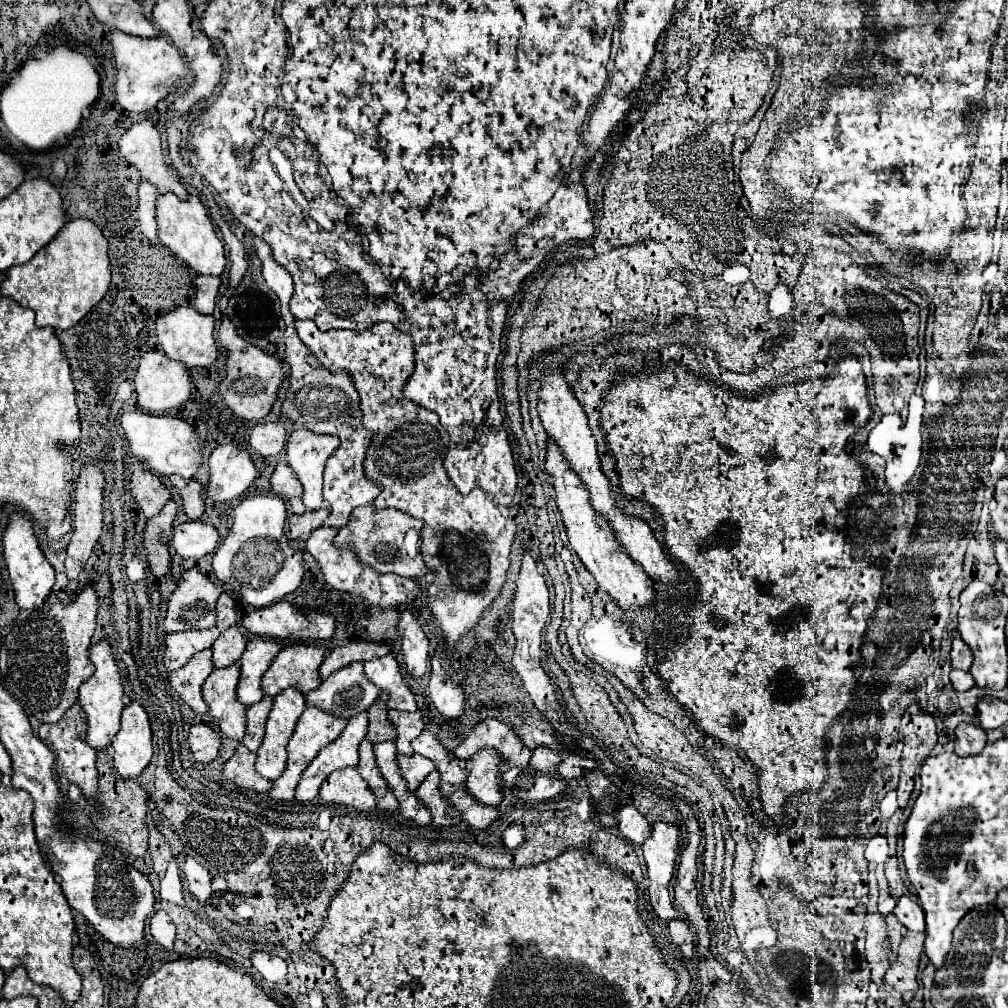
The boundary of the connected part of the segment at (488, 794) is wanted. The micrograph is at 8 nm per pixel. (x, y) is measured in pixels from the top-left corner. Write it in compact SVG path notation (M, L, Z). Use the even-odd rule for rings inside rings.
M490 748L478 750L474 758L466 760L466 768L470 768L466 788L478 802L490 806L502 802L500 764L502 764L502 756L498 754L498 750L490 750Z

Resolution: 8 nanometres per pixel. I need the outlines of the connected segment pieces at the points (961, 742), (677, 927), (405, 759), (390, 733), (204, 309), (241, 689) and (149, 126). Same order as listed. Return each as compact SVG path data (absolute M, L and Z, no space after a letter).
M960 724L956 728L956 754L970 756L982 752L986 746L986 732L976 724Z
M670 920L668 928L670 928L670 936L672 936L674 944L678 944L680 950L684 952L684 956L691 959L694 956L694 942L692 942L692 934L690 934L688 924L682 920Z
M400 754L398 756L398 764L400 764L400 770L402 770L402 778L406 780L408 784L408 790L416 790L424 778L434 772L434 762L430 762L428 758L422 758L418 754L410 754L410 756L404 756Z
M382 692L378 696L378 700L374 702L372 708L368 708L368 734L366 738L374 744L378 742L384 742L384 740L394 740L396 738L396 730L394 730L394 724L390 722L388 718L388 708L386 708L386 700L390 696L386 692Z
M198 276L196 280L196 298L194 298L194 308L202 314L212 314L218 298L218 288L220 288L220 278L218 276Z
M254 638L248 642L248 648L244 656L240 658L242 662L242 676L238 684L238 700L250 704L256 704L262 696L262 676L270 668L270 662L276 658L276 654L284 646L272 638Z
M136 122L120 138L120 156L138 168L144 180L154 184L160 192L172 192L180 200L188 198L184 184L178 180L176 172L166 164L162 152L162 138L154 122Z

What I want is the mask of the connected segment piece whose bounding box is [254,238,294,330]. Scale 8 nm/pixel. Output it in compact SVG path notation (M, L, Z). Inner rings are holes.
M254 238L254 248L258 252L258 258L262 260L262 274L266 284L270 286L270 290L276 292L276 296L282 300L284 304L284 318L286 318L286 330L294 330L294 318L288 310L288 302L292 298L294 292L294 282L290 278L290 272L286 272L282 266L278 266L272 258L270 246L262 240L262 238Z

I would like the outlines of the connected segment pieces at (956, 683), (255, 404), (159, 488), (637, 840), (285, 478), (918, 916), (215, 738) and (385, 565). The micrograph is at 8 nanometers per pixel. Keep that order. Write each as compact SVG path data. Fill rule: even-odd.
M952 670L952 672L950 672L950 680L952 680L954 690L958 690L958 692L970 690L972 686L976 686L974 676L972 676L970 672L964 672L964 670Z
M228 318L222 320L222 332L218 332L218 342L220 346L228 352L228 374L222 380L218 394L224 398L228 408L238 416L246 420L262 420L272 412L272 406L278 398L278 388L284 380L284 368L276 356L270 356L262 352L258 346L248 344L234 332L236 328ZM244 350L244 352L242 352Z
M136 470L132 474L132 496L136 498L140 510L146 514L146 518L156 516L162 506L172 498L170 488L160 482L160 478L148 470Z
M622 806L618 810L618 830L624 838L628 838L632 844L642 846L646 838L652 834L652 826L646 822L646 818L634 808L634 806Z
M280 462L270 478L270 484L272 484L272 492L282 500L286 500L294 514L306 512L306 506L302 502L302 484L294 478L294 470L290 470L290 464Z
M902 896L894 908L894 916L908 928L914 932L924 932L926 922L924 922L924 912L922 906L910 898L910 896Z
M206 724L192 726L188 734L188 744L194 752L194 758L198 762L212 762L218 756L218 750L222 746L220 738L222 738L220 732L216 732L212 726Z
M370 504L356 508L344 528L340 528L338 538L334 540L338 546L354 546L358 552L358 558L372 566L374 570L386 574L394 572L398 576L408 578L422 578L428 574L428 566L422 560L422 540L420 530L424 522L406 516L406 512L400 512L396 508L374 508Z

